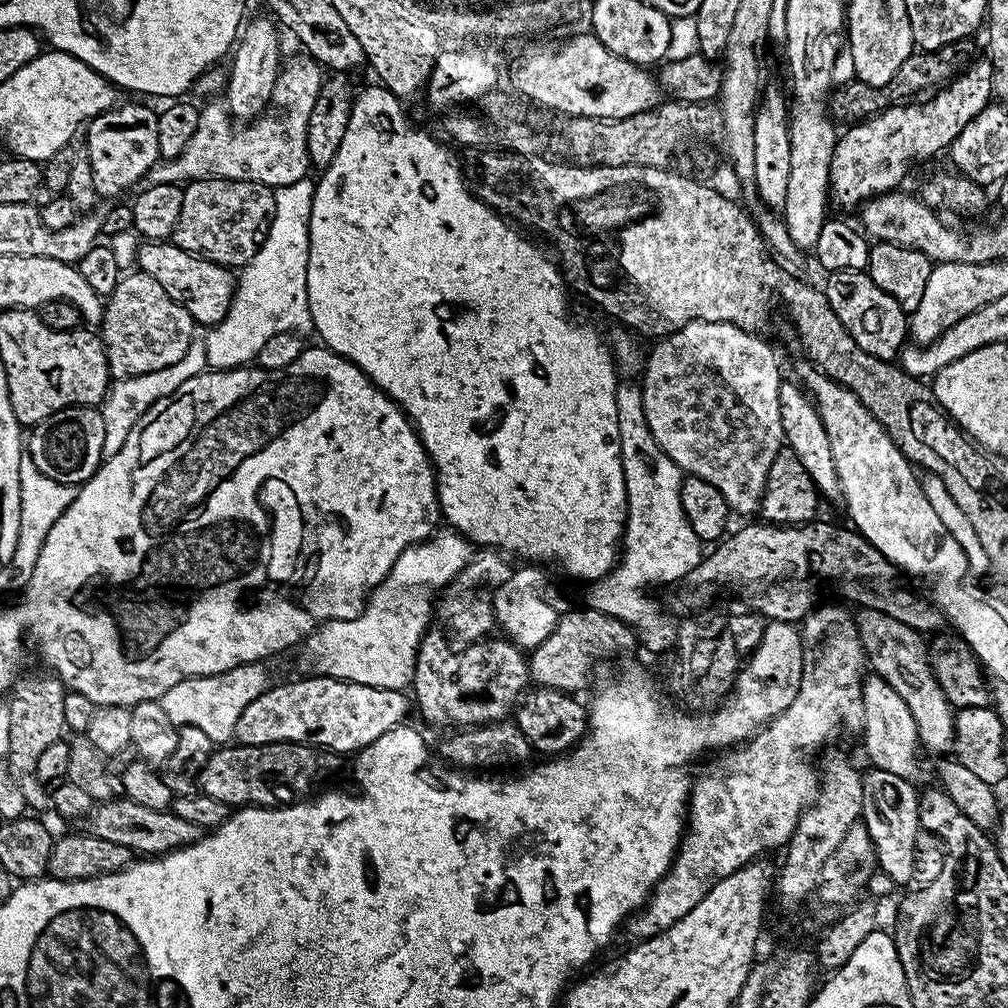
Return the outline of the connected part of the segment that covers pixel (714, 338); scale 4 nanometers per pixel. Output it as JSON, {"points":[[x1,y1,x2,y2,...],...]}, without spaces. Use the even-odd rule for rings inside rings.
{"points":[[695,320,686,326,682,326,676,332,672,332,669,336,657,339,653,343,656,345,653,346,652,353,649,356,647,353,646,359,642,364,644,384,639,385,640,397,646,414,646,422,650,426,650,434,654,434,654,442,658,442,660,449,679,466,681,473,697,476,706,482,710,482,710,486,714,486,714,490,718,490,718,494,722,494,722,498,726,498,729,509,733,513,755,513,759,509,766,478,770,474,770,462,774,462,774,458,781,452,784,444,782,420,778,418,778,386,782,379,780,364,776,361,775,350,766,341,759,340,760,338,757,333,747,332,726,322]]}

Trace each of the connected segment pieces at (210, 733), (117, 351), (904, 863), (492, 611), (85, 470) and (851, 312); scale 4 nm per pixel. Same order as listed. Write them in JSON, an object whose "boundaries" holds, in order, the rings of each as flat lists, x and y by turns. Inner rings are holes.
{"boundaries":[[[263,663,240,664,217,675,196,676,194,679,180,680,160,697,159,702,170,722,177,728,186,725,198,726,206,736,218,746,229,743,236,732,238,718,260,694,267,691,270,679]],[[132,270,121,275,113,292,106,297,104,319,98,325,98,335,104,342,108,359,109,377,113,381,126,380,174,365,191,344,193,325,192,315,178,306,150,274]],[[865,771,862,776,862,823,872,839,879,871,887,875,893,885,911,885,916,872,916,835,922,832,917,789,912,789,913,781,898,774,871,771]],[[480,550,469,560,468,565,457,574,444,589,438,600,438,616,444,619,443,627,453,637,457,636,461,645,475,644,485,639,493,627,497,627,496,603,506,582,510,582,514,568,496,550]],[[73,406,63,408,40,420,26,436,26,455,32,459,34,466,46,474,46,478,54,478,54,482,83,485,90,479,102,463,103,439,105,427,103,414,96,406]],[[867,271,862,272,833,272,827,277,828,281,822,284,824,297,830,302,834,314,846,326,846,330,866,350,866,354,874,354,883,360,895,361,901,348,905,347,910,336,910,320,875,282,868,277]]]}

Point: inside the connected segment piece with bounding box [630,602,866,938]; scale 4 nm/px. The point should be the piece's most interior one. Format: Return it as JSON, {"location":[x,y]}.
{"location":[750,800]}

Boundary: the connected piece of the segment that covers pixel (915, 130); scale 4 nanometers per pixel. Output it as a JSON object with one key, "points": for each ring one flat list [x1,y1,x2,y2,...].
{"points":[[987,58,973,59,968,67,959,76,953,76,947,84,935,89,927,98,919,102,897,102,888,108,868,117,863,122,857,122,847,129,845,136,841,135,832,150,832,160,828,166,828,182,830,196,842,207,848,208,851,204,859,205,867,202,873,196,899,189,908,167,915,160,926,160,936,156,940,151,951,149,954,138,969,124,973,118,988,107,993,99,992,91,992,62]]}

